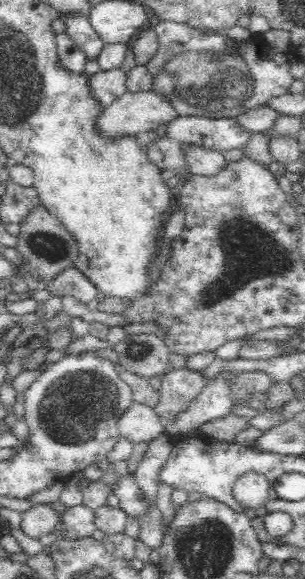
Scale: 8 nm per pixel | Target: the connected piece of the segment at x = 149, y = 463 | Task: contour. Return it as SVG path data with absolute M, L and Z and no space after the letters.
M167 432L161 434L157 440L150 442L142 461L132 474L135 481L143 487L149 501L157 498L156 490L160 482L159 474L171 458L172 447L171 436Z

